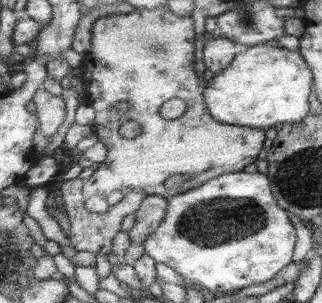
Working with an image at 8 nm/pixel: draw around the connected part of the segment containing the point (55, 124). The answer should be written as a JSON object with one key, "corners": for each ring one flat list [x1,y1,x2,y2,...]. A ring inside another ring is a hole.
{"corners":[[39,89,32,101,40,119,39,128,45,137,54,137,55,133,66,127,67,108,62,95,53,95,45,89]]}

